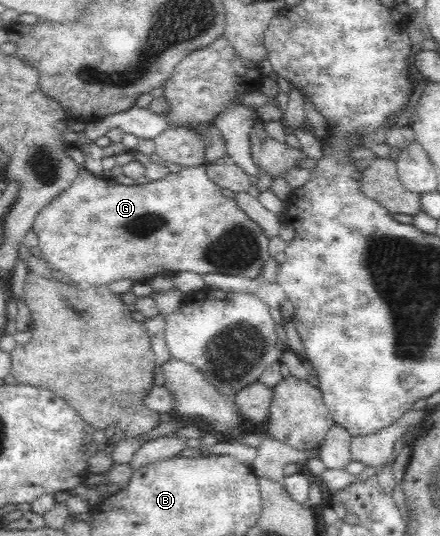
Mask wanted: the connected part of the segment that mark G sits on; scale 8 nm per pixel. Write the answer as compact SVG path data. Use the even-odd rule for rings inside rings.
M203 164L192 167L182 167L177 173L169 173L165 178L157 181L148 181L143 185L126 186L118 183L114 179L106 177L99 178L89 172L84 166L79 169L78 175L69 188L66 188L57 197L53 198L48 206L45 206L35 218L32 230L39 237L39 245L35 249L39 258L43 258L49 268L52 266L57 271L66 274L72 283L87 286L109 285L115 280L149 280L155 275L165 275L173 272L197 272L202 276L208 273L225 274L227 276L243 276L249 279L257 279L264 270L265 264L270 260L269 243L270 238L259 226L258 222L253 221L240 207L234 199L225 198L220 192L220 188L206 175Z

